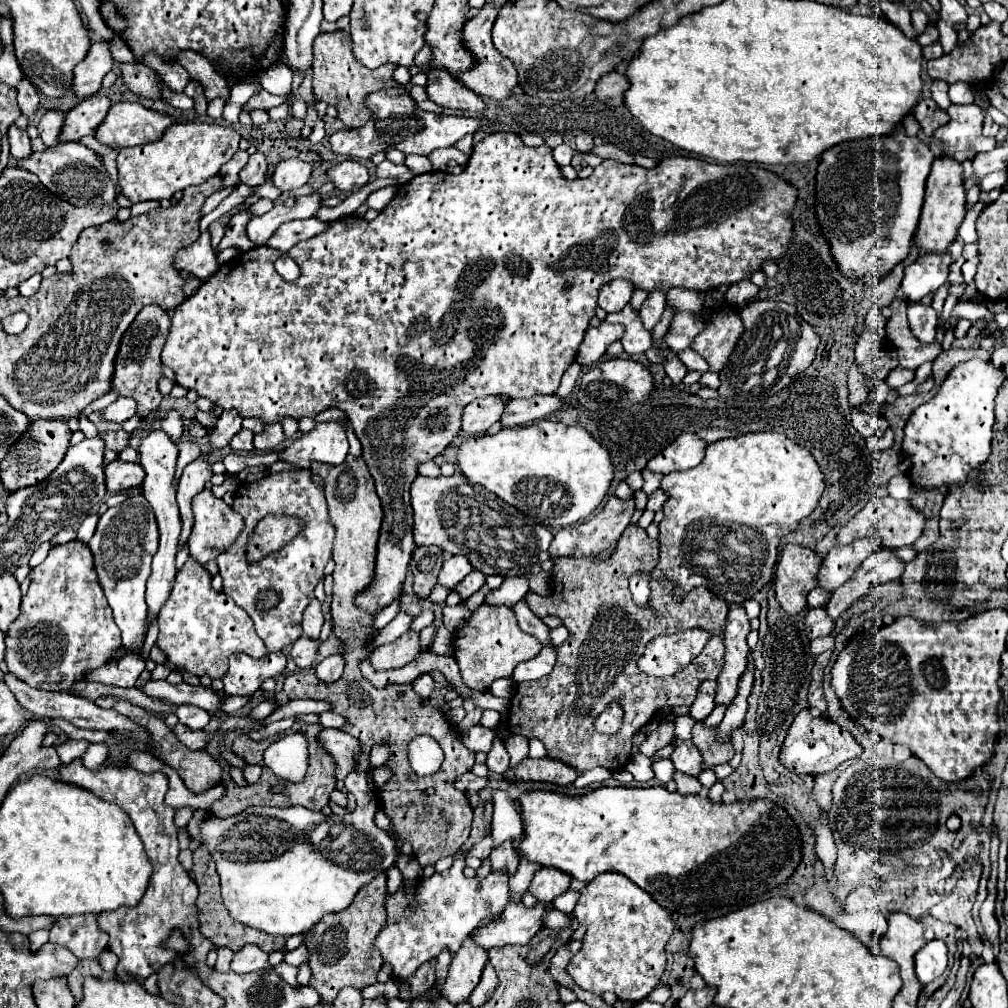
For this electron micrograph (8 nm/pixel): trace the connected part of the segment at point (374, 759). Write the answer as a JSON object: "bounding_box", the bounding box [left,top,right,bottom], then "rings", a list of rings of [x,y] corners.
{"bounding_box":[370,745,389,769],"rings":[[[375,745],[370,753],[371,769],[384,765],[389,758],[389,748],[387,745]]]}

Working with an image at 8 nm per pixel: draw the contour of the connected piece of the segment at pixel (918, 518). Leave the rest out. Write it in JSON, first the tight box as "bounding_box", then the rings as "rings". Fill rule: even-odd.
{"bounding_box":[837,497,925,549],"rings":[[[873,497],[845,527],[841,527],[839,535],[837,535],[837,543],[839,545],[849,545],[855,539],[861,539],[865,535],[869,535],[871,531],[879,531],[879,535],[883,537],[883,545],[887,549],[899,549],[905,545],[913,545],[919,535],[925,529],[925,515],[919,509],[913,509],[913,505],[905,499],[893,499],[893,497]]]}

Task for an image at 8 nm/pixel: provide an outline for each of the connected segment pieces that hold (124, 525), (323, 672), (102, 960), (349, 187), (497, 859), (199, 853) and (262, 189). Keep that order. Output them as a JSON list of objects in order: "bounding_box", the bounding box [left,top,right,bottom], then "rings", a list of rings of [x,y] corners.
[{"bounding_box":[87,495,159,653],"rings":[[[131,495],[123,505],[109,507],[97,525],[95,535],[87,543],[93,553],[95,571],[99,583],[105,591],[105,597],[113,609],[113,619],[123,635],[125,653],[141,653],[147,633],[147,601],[145,601],[145,583],[151,573],[151,559],[157,553],[159,529],[153,515],[153,509],[145,497]]]},{"bounding_box":[315,655,343,683],"rings":[[[329,655],[327,659],[323,659],[315,667],[315,673],[323,683],[335,683],[343,673],[343,657],[341,655]]]},{"bounding_box":[99,951,117,973],"rings":[[[103,951],[103,953],[99,955],[99,965],[101,965],[101,969],[105,969],[107,973],[115,971],[115,967],[117,967],[117,955],[111,953],[111,951]]]},{"bounding_box":[329,161,369,191],"rings":[[[343,161],[329,169],[329,179],[341,191],[353,191],[369,183],[369,171],[357,161]]]},{"bounding_box":[489,839,519,875],"rings":[[[513,839],[501,843],[499,847],[495,847],[489,855],[489,861],[491,861],[491,867],[497,869],[497,871],[507,871],[509,875],[515,873],[517,869],[517,863],[519,863],[519,853],[517,853],[517,847],[513,843]]]},{"bounding_box":[189,845,285,953],"rings":[[[201,845],[195,853],[193,853],[193,869],[189,871],[189,875],[195,879],[197,887],[199,887],[199,899],[197,899],[197,909],[199,909],[199,929],[201,933],[215,945],[215,947],[229,947],[231,951],[239,951],[243,949],[245,945],[257,945],[261,947],[265,953],[271,953],[271,951],[281,951],[285,953],[285,937],[273,937],[273,935],[267,935],[263,931],[257,931],[257,929],[251,929],[251,927],[245,927],[241,923],[237,923],[229,911],[225,909],[223,901],[221,901],[221,893],[219,893],[219,877],[217,877],[217,871],[215,871],[215,863],[213,863],[213,857],[209,853],[209,849],[205,845]]]},{"bounding_box":[255,183,281,201],"rings":[[[263,183],[263,185],[259,185],[259,187],[255,187],[255,195],[261,195],[261,197],[267,197],[267,199],[271,199],[271,201],[277,201],[277,199],[281,199],[281,191],[275,187],[275,185],[271,185],[271,183]]]}]

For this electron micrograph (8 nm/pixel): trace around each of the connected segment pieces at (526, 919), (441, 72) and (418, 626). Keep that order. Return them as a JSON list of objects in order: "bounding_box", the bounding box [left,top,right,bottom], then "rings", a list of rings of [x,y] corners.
[{"bounding_box":[473,901,553,949],"rings":[[[509,901],[505,911],[501,913],[503,919],[477,929],[473,939],[485,949],[511,943],[529,945],[531,937],[543,927],[543,913],[549,909],[553,909],[551,903],[537,903],[533,909],[527,909],[521,901]]]},{"bounding_box":[427,69,487,115],"rings":[[[431,69],[427,73],[427,95],[433,103],[447,107],[447,109],[461,109],[475,115],[481,115],[487,107],[483,99],[473,93],[471,89],[465,89],[449,71],[445,69]]]},{"bounding_box":[411,609,435,631],"rings":[[[425,609],[425,611],[421,611],[415,619],[413,619],[413,623],[411,623],[411,629],[415,629],[415,631],[421,631],[421,629],[425,629],[427,625],[431,625],[431,621],[435,619],[435,615],[433,615],[433,611],[431,609]]]}]

